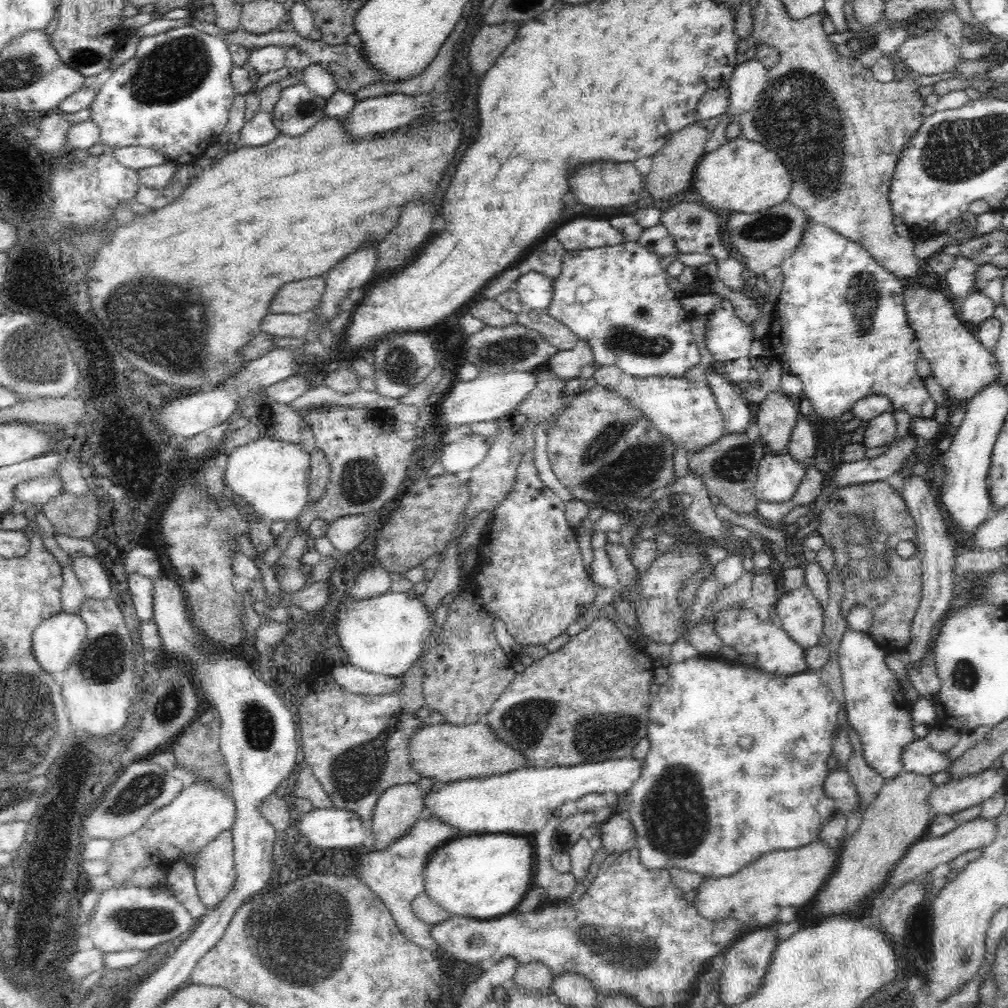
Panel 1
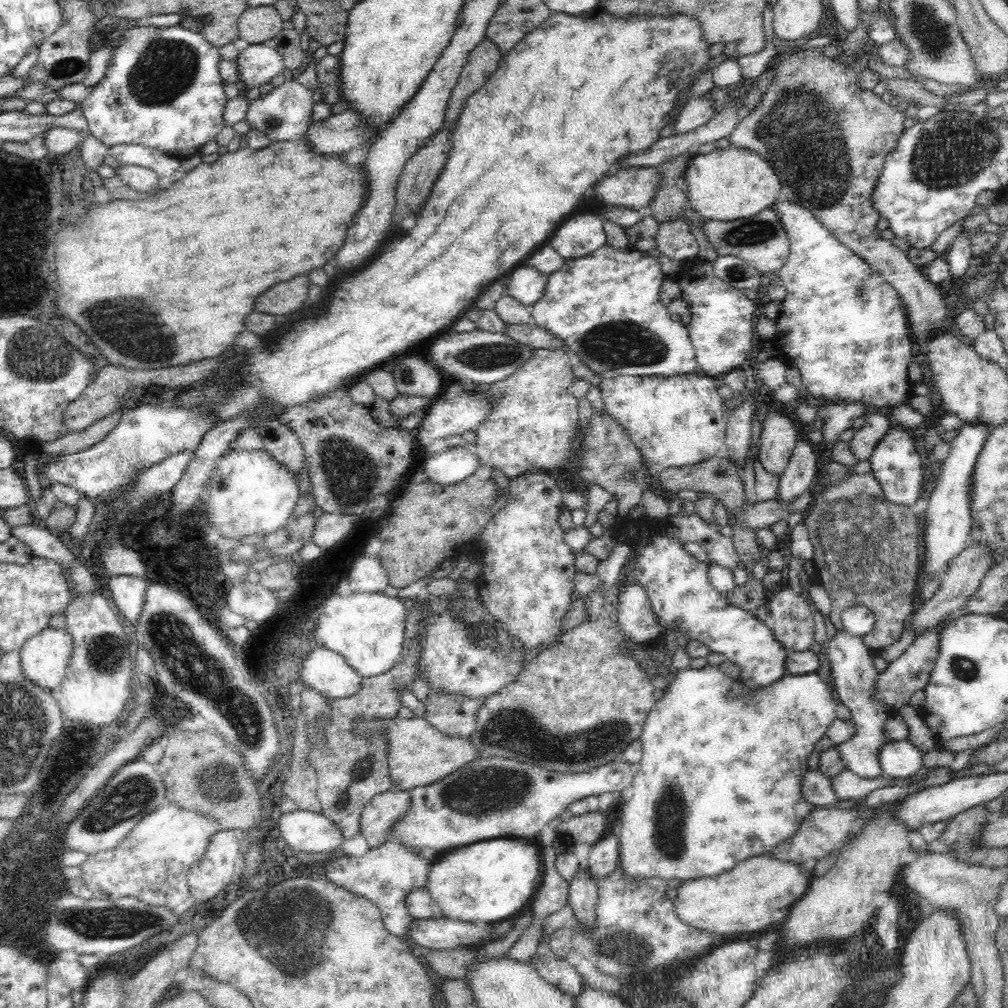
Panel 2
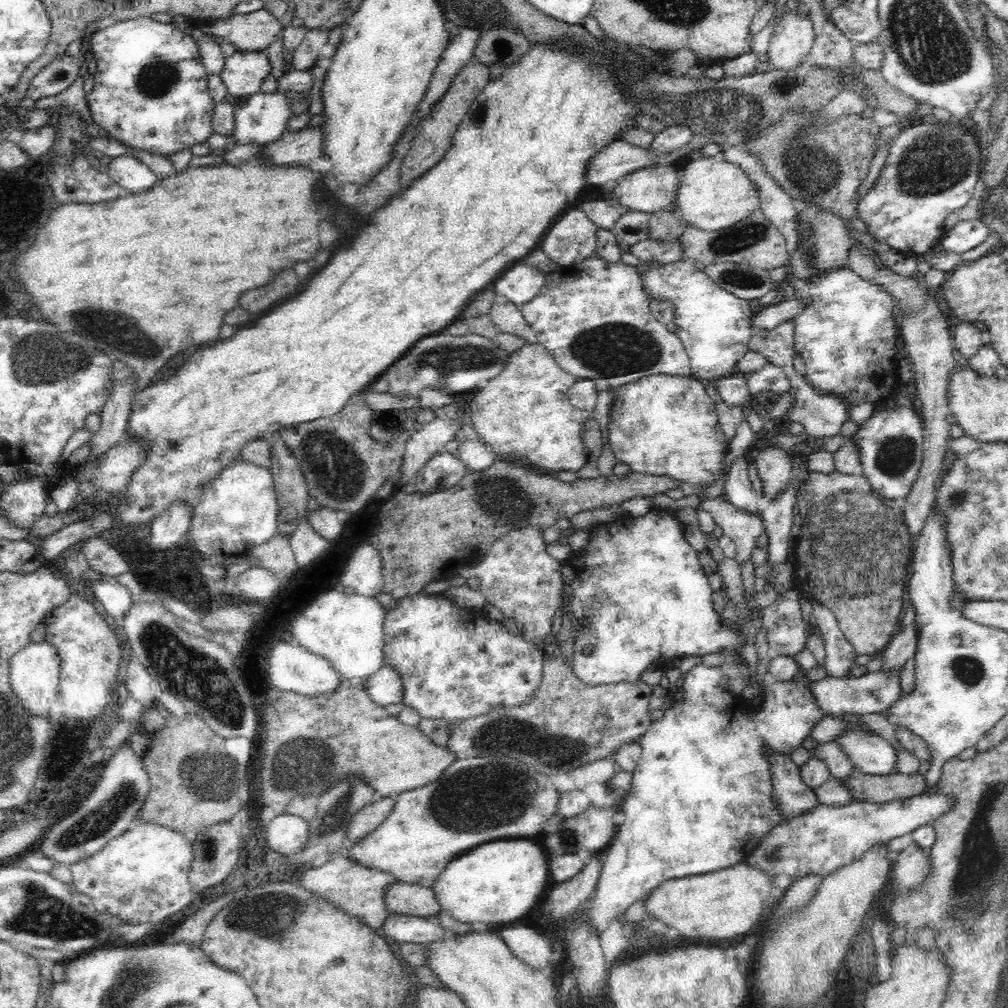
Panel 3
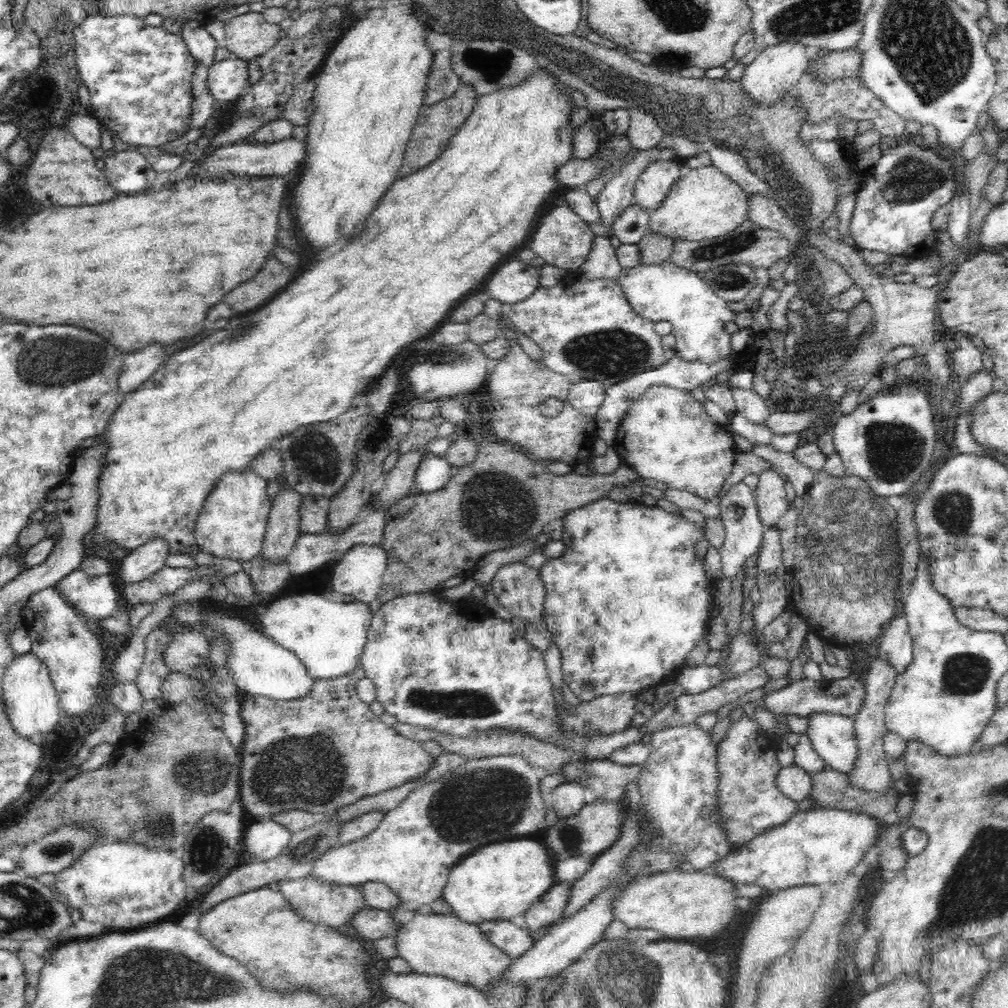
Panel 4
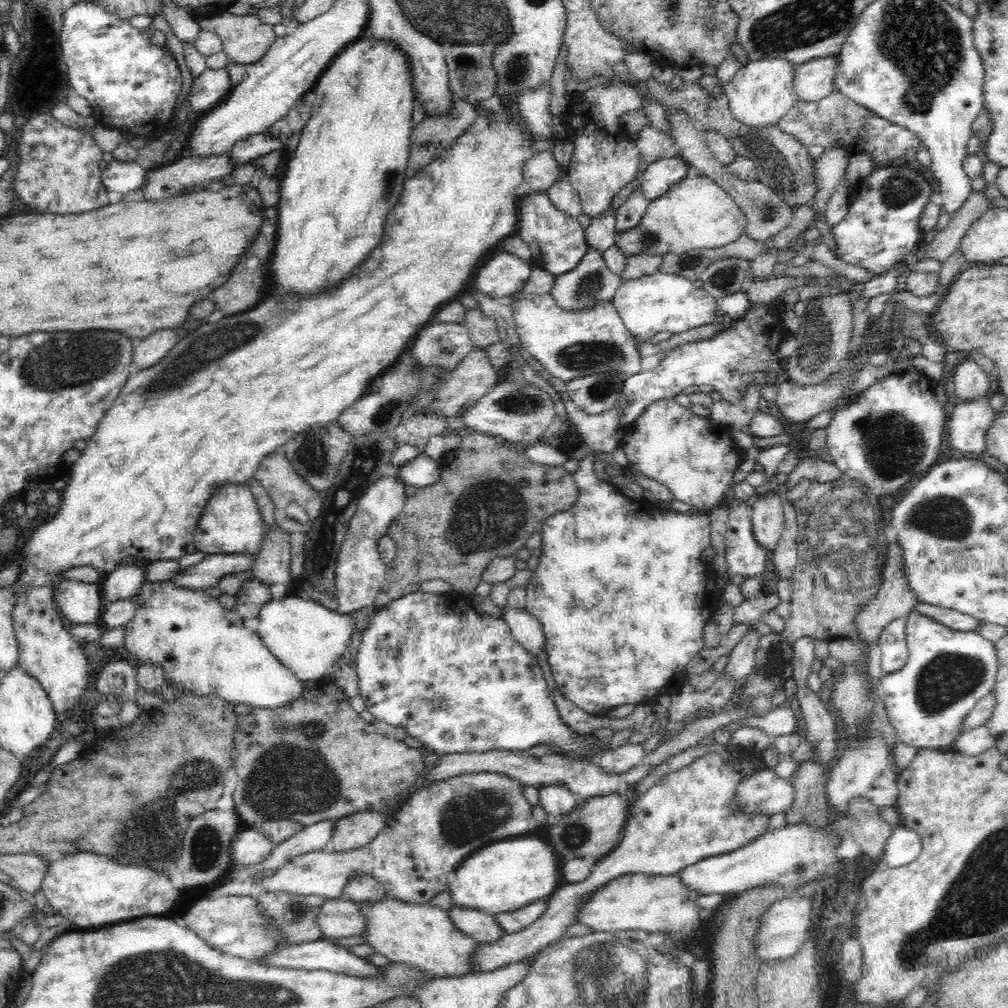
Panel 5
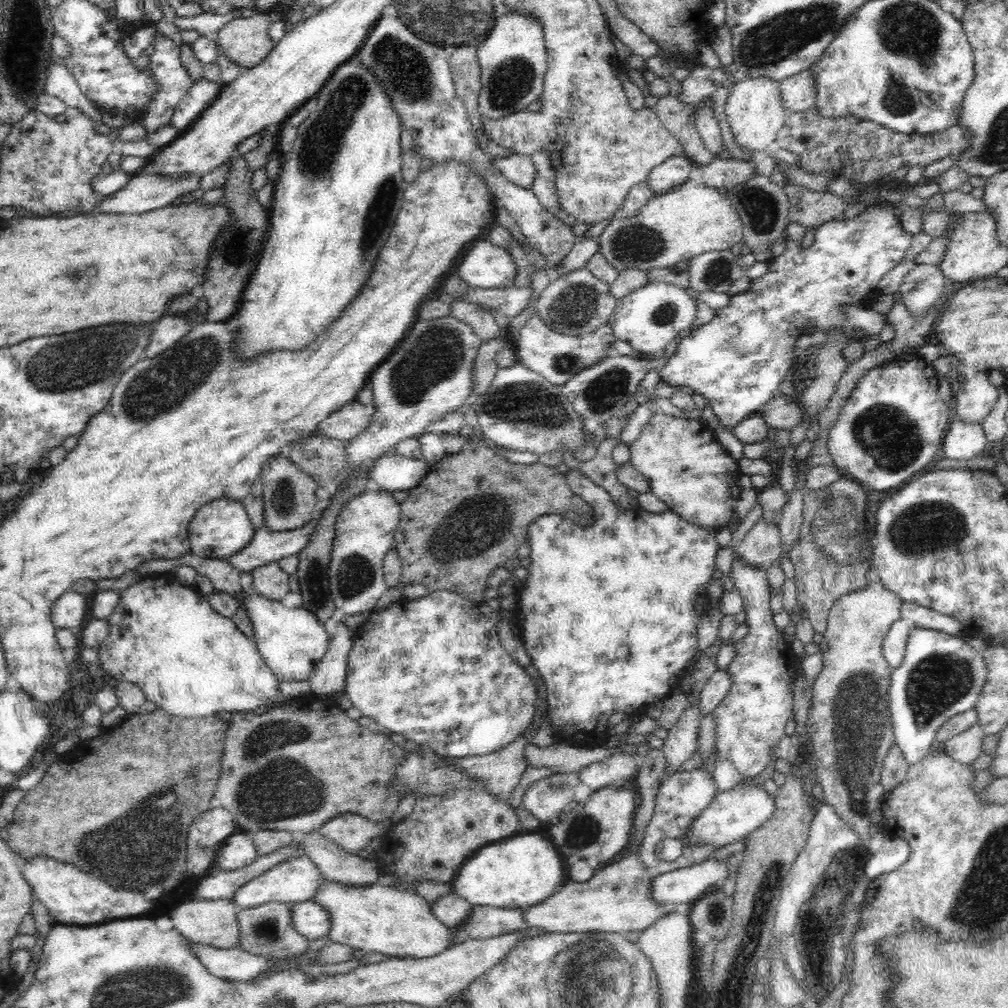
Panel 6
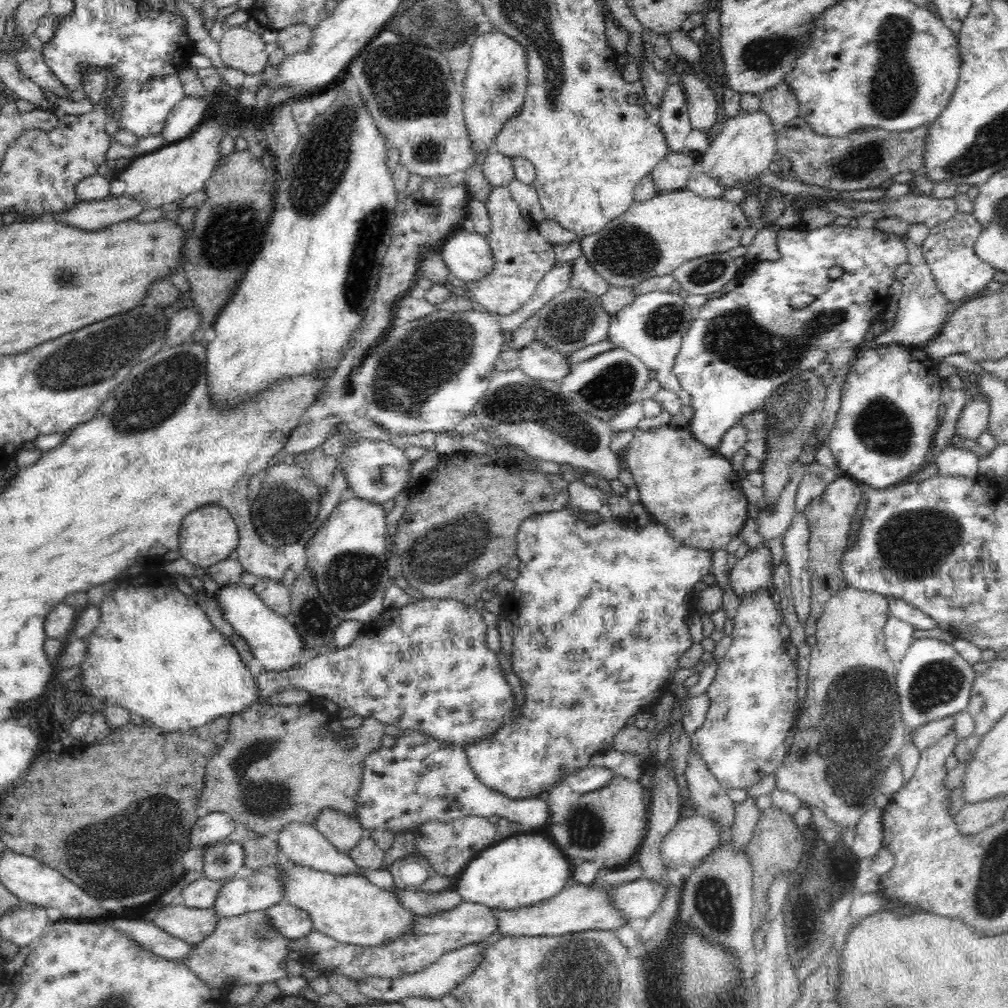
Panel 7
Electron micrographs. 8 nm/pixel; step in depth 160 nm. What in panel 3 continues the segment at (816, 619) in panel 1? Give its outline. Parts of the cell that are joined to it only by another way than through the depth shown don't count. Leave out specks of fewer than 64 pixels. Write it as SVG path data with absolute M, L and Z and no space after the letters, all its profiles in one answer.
M793 588L779 594L773 604L762 608L763 627L766 629L768 656L794 656L808 644L809 633L800 609L800 594Z

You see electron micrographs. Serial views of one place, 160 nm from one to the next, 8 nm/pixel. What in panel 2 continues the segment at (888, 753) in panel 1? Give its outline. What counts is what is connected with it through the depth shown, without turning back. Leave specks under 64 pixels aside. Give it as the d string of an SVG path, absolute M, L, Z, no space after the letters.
M844 629L837 631L828 641L828 647L825 648L835 689L841 702L850 709L851 720L856 725L856 735L847 742L837 745L843 760L843 768L858 776L868 778L882 776L879 750L882 745L892 742L885 736L884 723L887 718L898 713L875 697L875 684L879 672L872 663L874 658L870 652L873 651L862 642L861 636L854 636Z

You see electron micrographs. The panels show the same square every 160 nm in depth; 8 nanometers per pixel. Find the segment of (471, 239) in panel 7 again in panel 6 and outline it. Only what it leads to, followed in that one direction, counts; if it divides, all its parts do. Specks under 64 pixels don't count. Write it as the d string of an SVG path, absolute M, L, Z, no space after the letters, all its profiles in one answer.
M480 238L466 246L454 270L470 287L506 288L516 276L515 264L504 247Z

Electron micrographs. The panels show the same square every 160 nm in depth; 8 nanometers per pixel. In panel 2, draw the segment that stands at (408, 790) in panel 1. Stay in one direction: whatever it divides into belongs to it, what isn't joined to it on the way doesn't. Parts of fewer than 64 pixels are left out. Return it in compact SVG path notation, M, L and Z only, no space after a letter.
M389 789L376 794L364 807L359 832L370 849L387 841L390 829L408 812L410 799L409 791Z

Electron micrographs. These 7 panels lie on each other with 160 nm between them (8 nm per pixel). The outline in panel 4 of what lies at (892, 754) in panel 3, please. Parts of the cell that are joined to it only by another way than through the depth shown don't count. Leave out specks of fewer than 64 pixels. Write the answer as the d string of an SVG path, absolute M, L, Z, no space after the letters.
M830 713L807 716L807 736L828 769L847 773L857 757L855 717Z

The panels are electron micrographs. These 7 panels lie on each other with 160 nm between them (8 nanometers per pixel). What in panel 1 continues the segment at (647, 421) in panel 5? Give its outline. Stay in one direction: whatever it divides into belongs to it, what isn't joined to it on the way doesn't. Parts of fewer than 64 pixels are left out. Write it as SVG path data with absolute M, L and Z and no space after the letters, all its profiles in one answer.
M616 366L596 367L592 377L603 386L622 393L660 434L670 435L676 448L684 448L689 455L714 444L725 434L723 414L706 381L692 382L686 377L633 377Z

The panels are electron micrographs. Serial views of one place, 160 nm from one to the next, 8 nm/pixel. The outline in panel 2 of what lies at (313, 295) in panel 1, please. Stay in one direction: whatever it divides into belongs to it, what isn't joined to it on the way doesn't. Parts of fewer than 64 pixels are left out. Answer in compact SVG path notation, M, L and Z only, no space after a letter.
M296 276L272 286L254 302L254 310L264 314L283 315L298 311L308 299L308 276Z

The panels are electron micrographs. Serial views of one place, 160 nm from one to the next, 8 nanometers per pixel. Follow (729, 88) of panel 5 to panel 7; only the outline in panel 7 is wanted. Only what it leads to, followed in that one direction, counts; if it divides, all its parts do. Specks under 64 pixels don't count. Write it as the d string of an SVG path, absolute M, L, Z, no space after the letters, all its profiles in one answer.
M766 111L744 112L734 117L723 117L721 127L716 138L709 144L707 151L702 154L702 160L695 164L695 170L705 172L717 184L728 188L741 188L759 183L760 174L768 170L774 154L777 152L777 128L772 125Z

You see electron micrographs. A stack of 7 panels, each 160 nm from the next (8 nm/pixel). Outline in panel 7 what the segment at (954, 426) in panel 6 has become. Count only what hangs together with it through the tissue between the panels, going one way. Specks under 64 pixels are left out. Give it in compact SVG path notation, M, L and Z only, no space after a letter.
M951 442L936 458L937 475L948 477L975 478L978 475L980 458L974 452L963 447L952 447Z

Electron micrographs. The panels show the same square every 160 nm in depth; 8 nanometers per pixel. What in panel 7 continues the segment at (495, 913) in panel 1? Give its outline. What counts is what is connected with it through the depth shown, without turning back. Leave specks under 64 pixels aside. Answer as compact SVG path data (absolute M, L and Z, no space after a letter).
M520 834L498 842L480 852L460 874L457 893L464 902L488 906L494 910L516 910L556 896L572 881L570 862L542 834Z

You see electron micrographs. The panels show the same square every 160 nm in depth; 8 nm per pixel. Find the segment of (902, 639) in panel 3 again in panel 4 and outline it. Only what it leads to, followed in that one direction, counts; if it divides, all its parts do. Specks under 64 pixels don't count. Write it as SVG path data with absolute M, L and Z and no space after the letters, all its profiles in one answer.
M879 656L874 660L874 663L872 663L871 668L866 674L863 703L854 716L857 757L853 767L847 772L849 784L856 788L869 790L870 792L896 790L896 786L894 786L895 780L892 779L892 775L890 775L888 758L884 753L883 738L887 731L884 708L886 702L888 702L888 697L892 692L892 687L894 686L897 676L897 670L894 670L894 667L887 662L887 660L883 660L883 658L880 658Z

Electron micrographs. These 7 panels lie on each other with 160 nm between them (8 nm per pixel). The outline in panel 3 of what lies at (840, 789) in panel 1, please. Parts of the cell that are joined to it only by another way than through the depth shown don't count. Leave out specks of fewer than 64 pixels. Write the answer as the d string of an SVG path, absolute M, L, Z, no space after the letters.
M768 747L762 750L771 766L771 800L779 808L783 818L792 818L819 805L815 789L801 781L799 766L790 756L776 753Z

